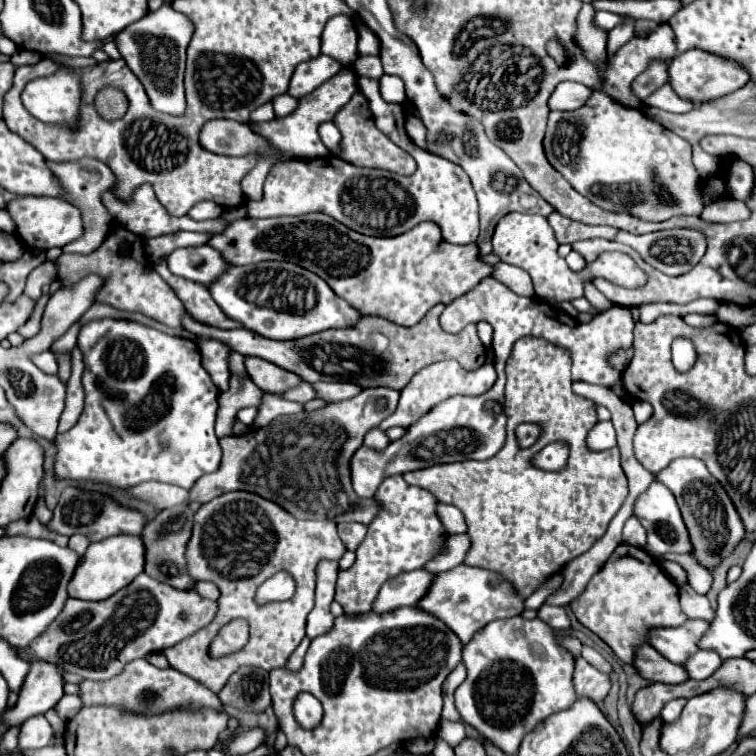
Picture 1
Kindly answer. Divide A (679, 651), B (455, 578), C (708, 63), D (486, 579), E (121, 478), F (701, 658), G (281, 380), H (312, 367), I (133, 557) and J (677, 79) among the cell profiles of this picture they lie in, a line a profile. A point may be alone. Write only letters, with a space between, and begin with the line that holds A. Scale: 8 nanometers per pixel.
A
B D
C J
E
F
G
H
I

